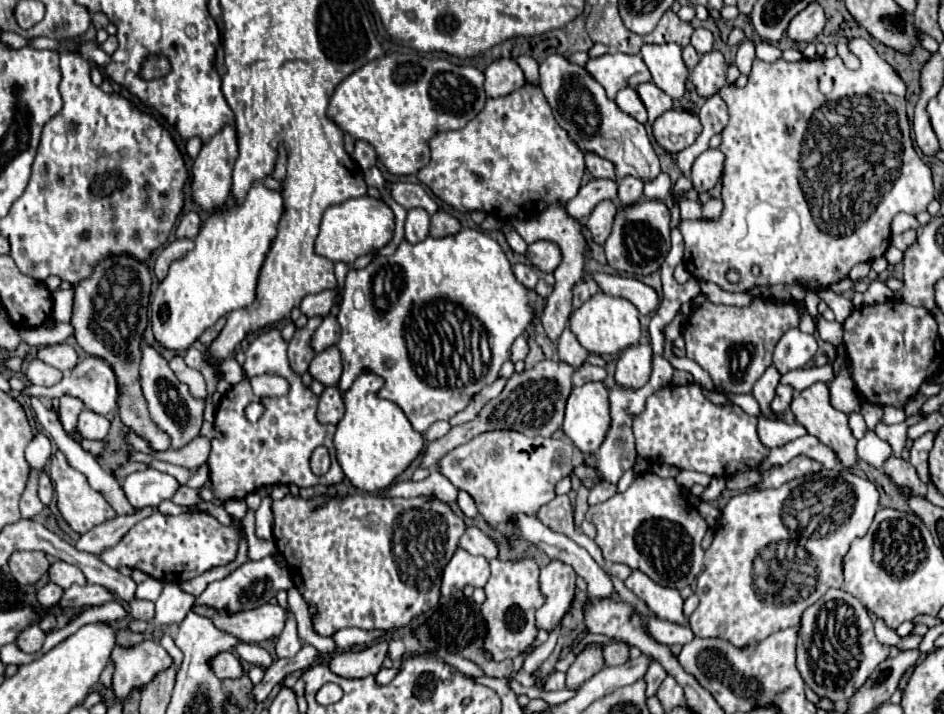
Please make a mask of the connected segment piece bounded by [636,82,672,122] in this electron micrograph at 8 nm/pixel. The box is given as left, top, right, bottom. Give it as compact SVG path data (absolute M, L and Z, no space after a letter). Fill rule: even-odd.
M644 82L644 84L636 86L636 92L638 92L642 104L648 110L648 120L650 122L654 122L662 112L666 112L666 110L672 108L672 98L666 92L662 92L652 82Z

